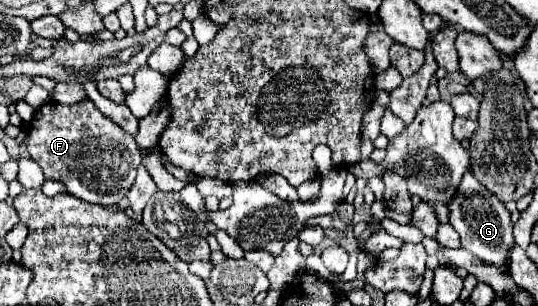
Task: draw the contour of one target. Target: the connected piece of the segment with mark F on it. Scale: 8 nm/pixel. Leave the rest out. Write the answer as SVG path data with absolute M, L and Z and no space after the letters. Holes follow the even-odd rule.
M89 99L75 105L59 105L49 101L39 107L29 123L27 151L43 169L45 179L63 181L67 193L79 197L81 201L99 205L115 205L123 199L135 181L137 167L141 165L141 151L135 139L117 123L107 119L107 115L103 115ZM89 137L109 139L111 149L99 149L99 143L95 149L83 149L83 141Z

